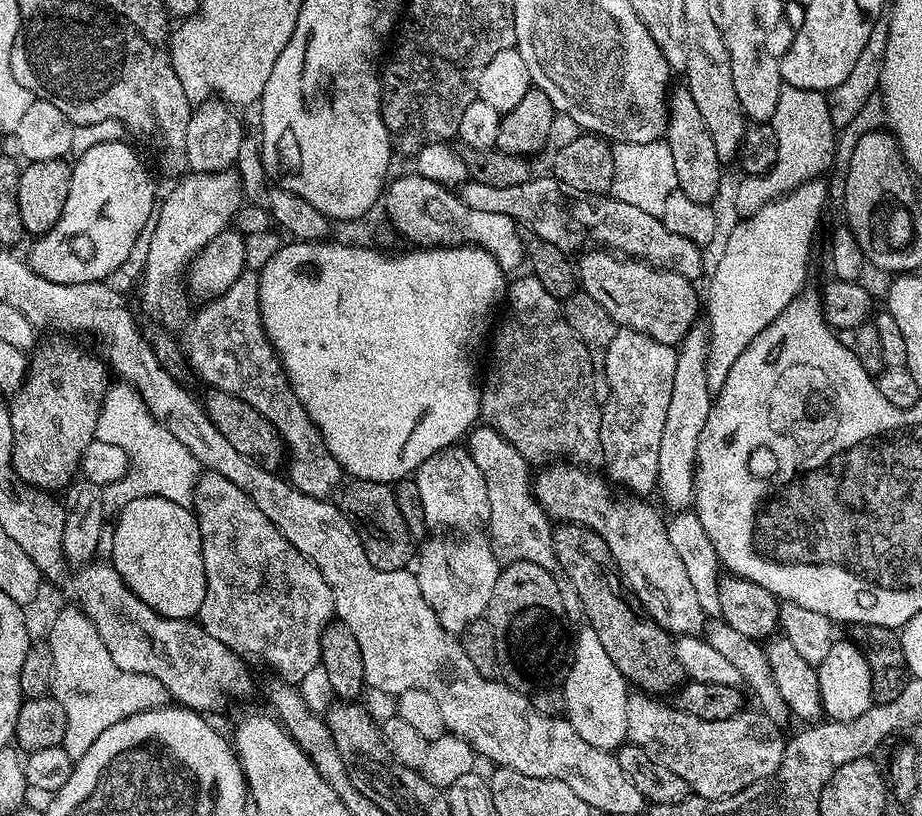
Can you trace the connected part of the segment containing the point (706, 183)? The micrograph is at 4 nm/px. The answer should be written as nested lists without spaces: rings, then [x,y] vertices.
[[[680,86],[677,92],[675,89],[671,93],[666,142],[674,157],[674,174],[679,192],[694,202],[711,205],[712,199],[718,194],[722,161],[714,150],[714,138],[710,138],[710,130],[706,130],[706,121],[702,119],[698,106],[694,106],[694,98],[690,98],[687,87]]]

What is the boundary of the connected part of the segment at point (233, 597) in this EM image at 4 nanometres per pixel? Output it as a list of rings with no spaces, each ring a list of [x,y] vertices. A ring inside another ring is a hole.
[[[205,471],[196,484],[194,511],[200,527],[202,562],[206,570],[206,598],[202,598],[198,622],[210,638],[218,638],[218,642],[237,654],[253,656],[269,664],[285,684],[299,685],[300,680],[321,663],[320,639],[325,625],[334,616],[332,586],[312,561],[288,545],[288,540],[268,521],[266,514],[262,514],[243,488],[230,482],[230,478]]]

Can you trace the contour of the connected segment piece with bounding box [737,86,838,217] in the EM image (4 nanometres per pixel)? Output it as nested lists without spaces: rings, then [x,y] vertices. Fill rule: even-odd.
[[[781,87],[778,110],[774,110],[770,123],[778,138],[778,158],[766,175],[741,179],[737,210],[745,217],[752,216],[768,203],[803,184],[821,179],[831,169],[836,158],[838,130],[830,122],[830,106],[825,93]]]

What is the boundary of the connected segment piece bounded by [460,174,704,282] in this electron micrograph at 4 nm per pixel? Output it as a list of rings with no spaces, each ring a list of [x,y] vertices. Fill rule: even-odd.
[[[537,175],[522,182],[522,186],[489,186],[468,180],[461,185],[460,197],[471,209],[489,211],[490,214],[506,214],[516,226],[538,234],[538,238],[546,238],[546,242],[554,242],[554,246],[566,253],[611,250],[649,264],[651,268],[661,268],[663,272],[682,274],[687,280],[699,281],[699,276],[704,272],[701,245],[666,230],[658,216],[646,214],[646,210],[638,210],[638,206],[630,206],[611,194],[573,194],[555,175],[547,175]]]

